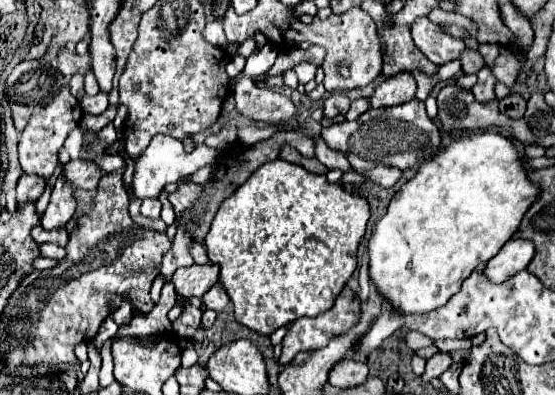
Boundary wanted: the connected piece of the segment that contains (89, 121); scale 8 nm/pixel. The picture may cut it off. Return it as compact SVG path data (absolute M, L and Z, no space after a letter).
M109 106L103 114L85 114L83 116L83 126L85 128L89 128L89 130L93 130L93 132L99 132L101 128L105 128L109 122L113 122L113 118L115 118L115 114L117 114L117 106Z

